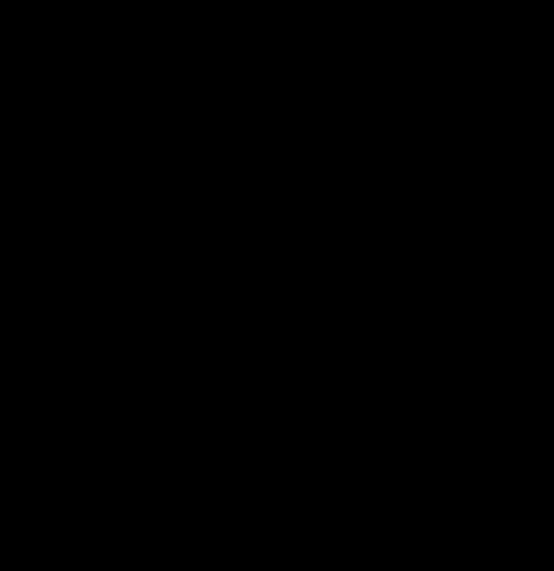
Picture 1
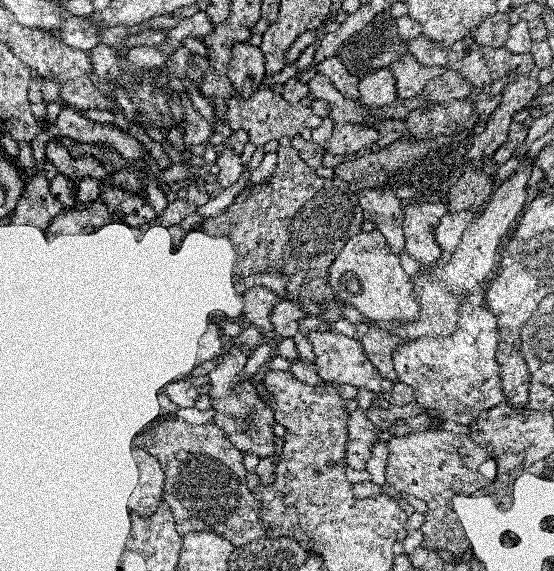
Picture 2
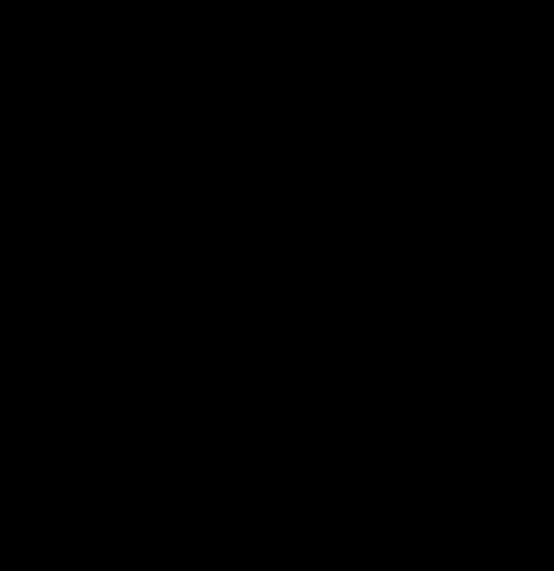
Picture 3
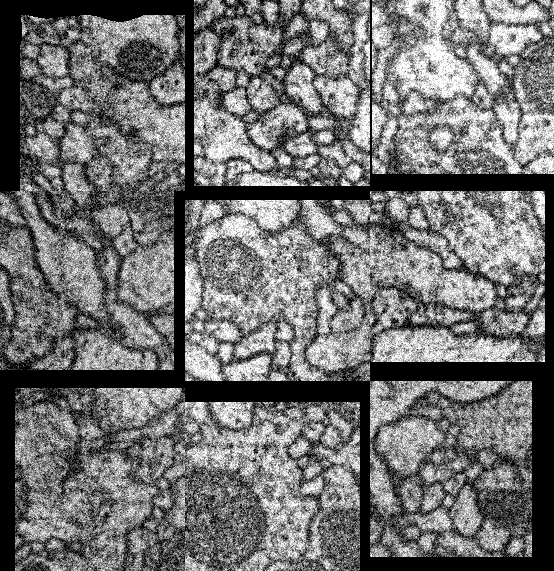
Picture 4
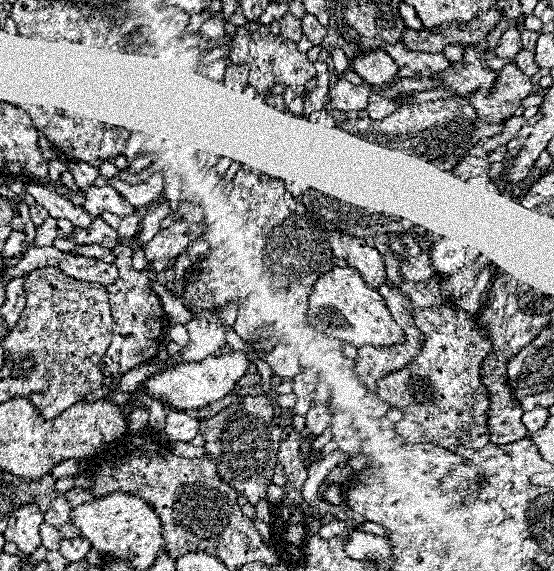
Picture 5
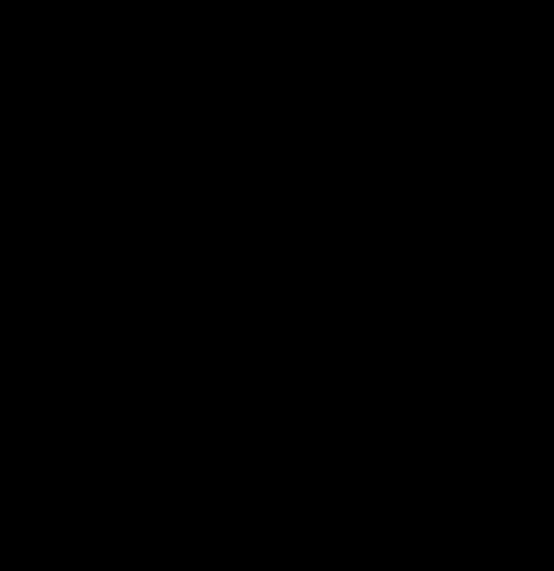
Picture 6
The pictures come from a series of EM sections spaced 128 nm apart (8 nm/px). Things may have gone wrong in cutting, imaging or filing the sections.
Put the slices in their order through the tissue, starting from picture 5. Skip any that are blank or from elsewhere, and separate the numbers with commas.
5, 2, 4

